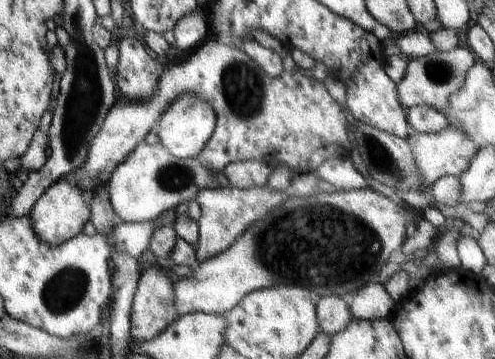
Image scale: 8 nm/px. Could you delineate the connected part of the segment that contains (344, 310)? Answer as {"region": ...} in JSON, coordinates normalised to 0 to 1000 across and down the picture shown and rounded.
{"region":[[[644,825],[636,830],[636,864],[642,886],[644,922],[673,936],[707,900],[713,886],[703,830],[687,825]]]}

